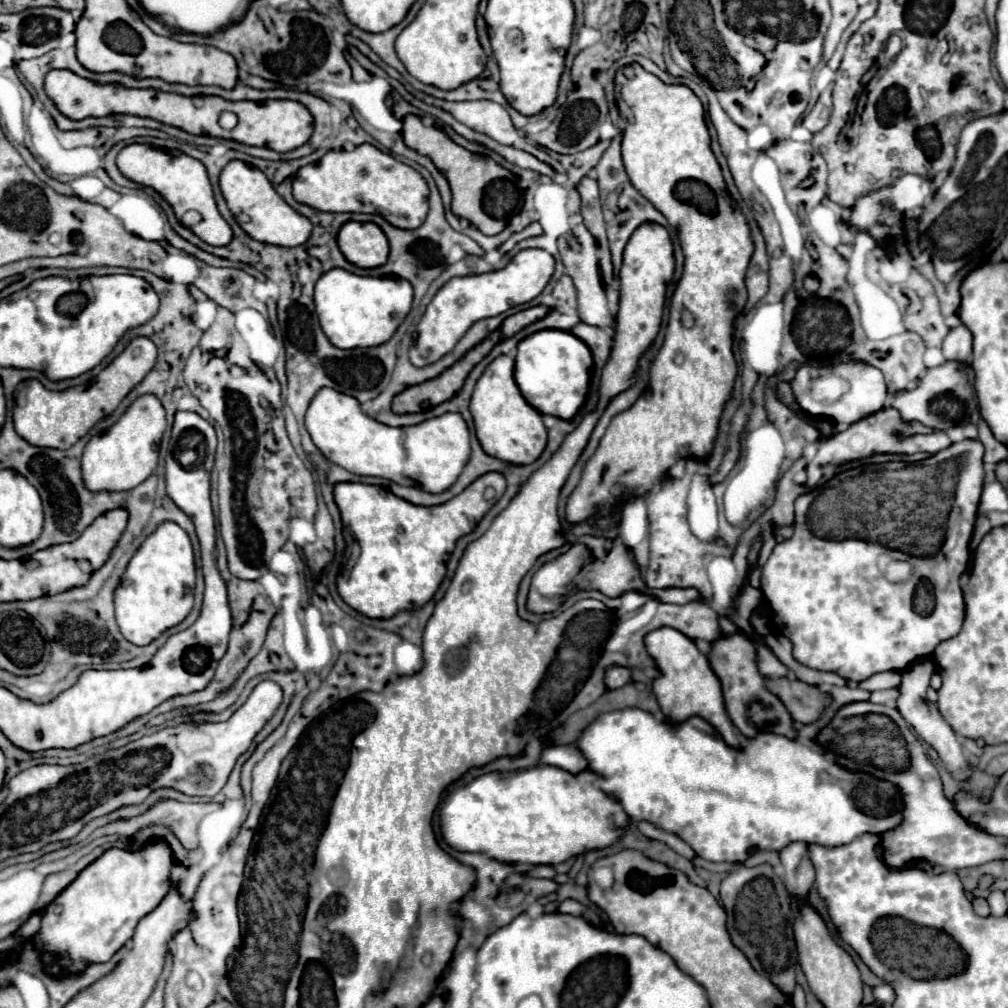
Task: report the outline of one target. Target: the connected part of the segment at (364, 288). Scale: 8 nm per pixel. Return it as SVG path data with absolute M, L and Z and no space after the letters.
M332 268L316 282L314 306L324 334L336 348L380 346L396 332L410 312L412 286L404 282L404 278L372 278Z

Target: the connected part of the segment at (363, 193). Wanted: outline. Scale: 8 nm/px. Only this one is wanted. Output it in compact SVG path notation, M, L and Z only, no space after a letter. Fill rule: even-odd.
M360 144L352 152L330 150L318 162L302 166L292 182L294 198L322 212L382 214L392 226L412 230L428 214L428 184L420 172L380 152L372 144Z

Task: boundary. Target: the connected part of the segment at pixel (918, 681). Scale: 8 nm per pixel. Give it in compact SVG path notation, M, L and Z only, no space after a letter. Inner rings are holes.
M930 660L916 662L914 666L910 666L910 670L906 670L902 674L902 684L900 684L902 686L902 696L898 696L898 710L902 712L904 720L908 724L912 724L916 734L938 752L938 756L944 762L950 776L954 780L958 780L958 782L964 782L964 780L970 780L972 768L970 768L970 764L968 764L968 760L966 760L966 756L962 752L962 744L960 744L958 736L954 734L954 730L948 726L948 722L940 716L938 706L926 700L926 688L930 686L930 676L932 674L934 674L934 664Z

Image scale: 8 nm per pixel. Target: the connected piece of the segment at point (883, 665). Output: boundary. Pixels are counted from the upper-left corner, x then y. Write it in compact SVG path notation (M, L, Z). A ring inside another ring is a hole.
M964 440L924 460L924 464L928 466L944 460L954 460L960 472L960 478L956 484L956 499L948 518L945 536L948 540L933 556L915 557L898 550L884 548L880 544L856 540L856 538L842 541L817 538L808 530L806 524L807 512L812 503L810 500L813 497L810 496L811 494L804 494L796 500L794 534L792 538L778 542L768 562L762 566L760 590L764 592L764 598L776 620L776 624L772 626L774 632L786 636L792 642L794 646L792 654L800 664L814 670L836 672L842 678L852 682L862 682L878 672L906 670L912 662L932 656L934 648L942 640L954 638L960 632L962 620L964 620L964 598L960 590L960 576L966 572L966 566L970 560L968 542L974 529L980 494L982 494L982 480L984 480L982 454L984 454L984 448L980 446L978 440ZM922 579L929 580L936 590L940 590L940 596L936 596L936 608L928 616L916 614L912 606L916 585Z

